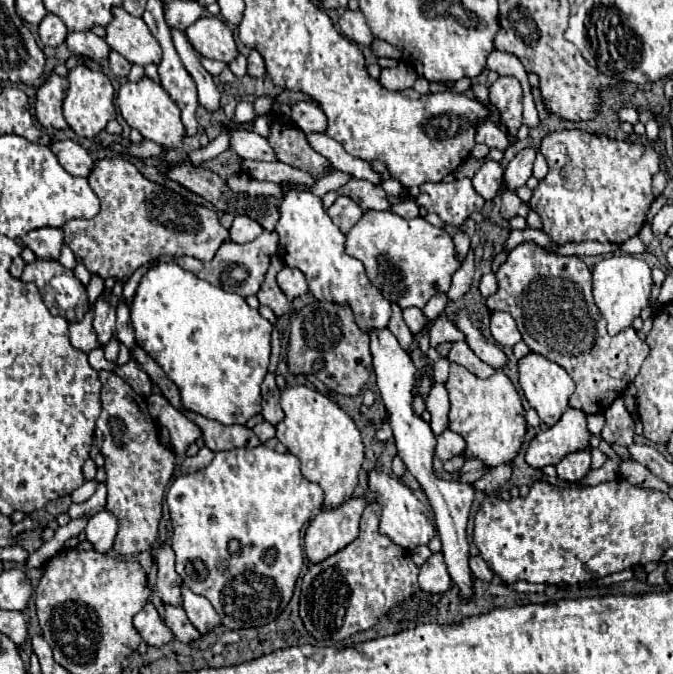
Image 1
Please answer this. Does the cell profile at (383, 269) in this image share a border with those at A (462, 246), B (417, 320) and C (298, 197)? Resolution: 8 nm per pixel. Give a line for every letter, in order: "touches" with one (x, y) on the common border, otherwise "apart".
A: touches (456, 249)
B: touches (412, 306)
C: touches (364, 271)

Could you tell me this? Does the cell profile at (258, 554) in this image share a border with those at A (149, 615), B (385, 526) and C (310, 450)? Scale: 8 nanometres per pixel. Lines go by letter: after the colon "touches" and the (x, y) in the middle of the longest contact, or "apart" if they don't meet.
A: apart
B: apart
C: touches (306, 477)

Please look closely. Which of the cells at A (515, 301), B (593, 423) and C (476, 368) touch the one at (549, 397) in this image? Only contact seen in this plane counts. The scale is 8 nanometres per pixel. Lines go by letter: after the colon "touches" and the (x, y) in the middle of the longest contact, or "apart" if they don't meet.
A: touches (562, 368)
B: apart
C: apart

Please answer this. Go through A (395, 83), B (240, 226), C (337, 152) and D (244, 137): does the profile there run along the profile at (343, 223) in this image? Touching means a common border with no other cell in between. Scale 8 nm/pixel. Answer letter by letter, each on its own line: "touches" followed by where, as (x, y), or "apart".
A: apart
B: apart
C: apart
D: apart

